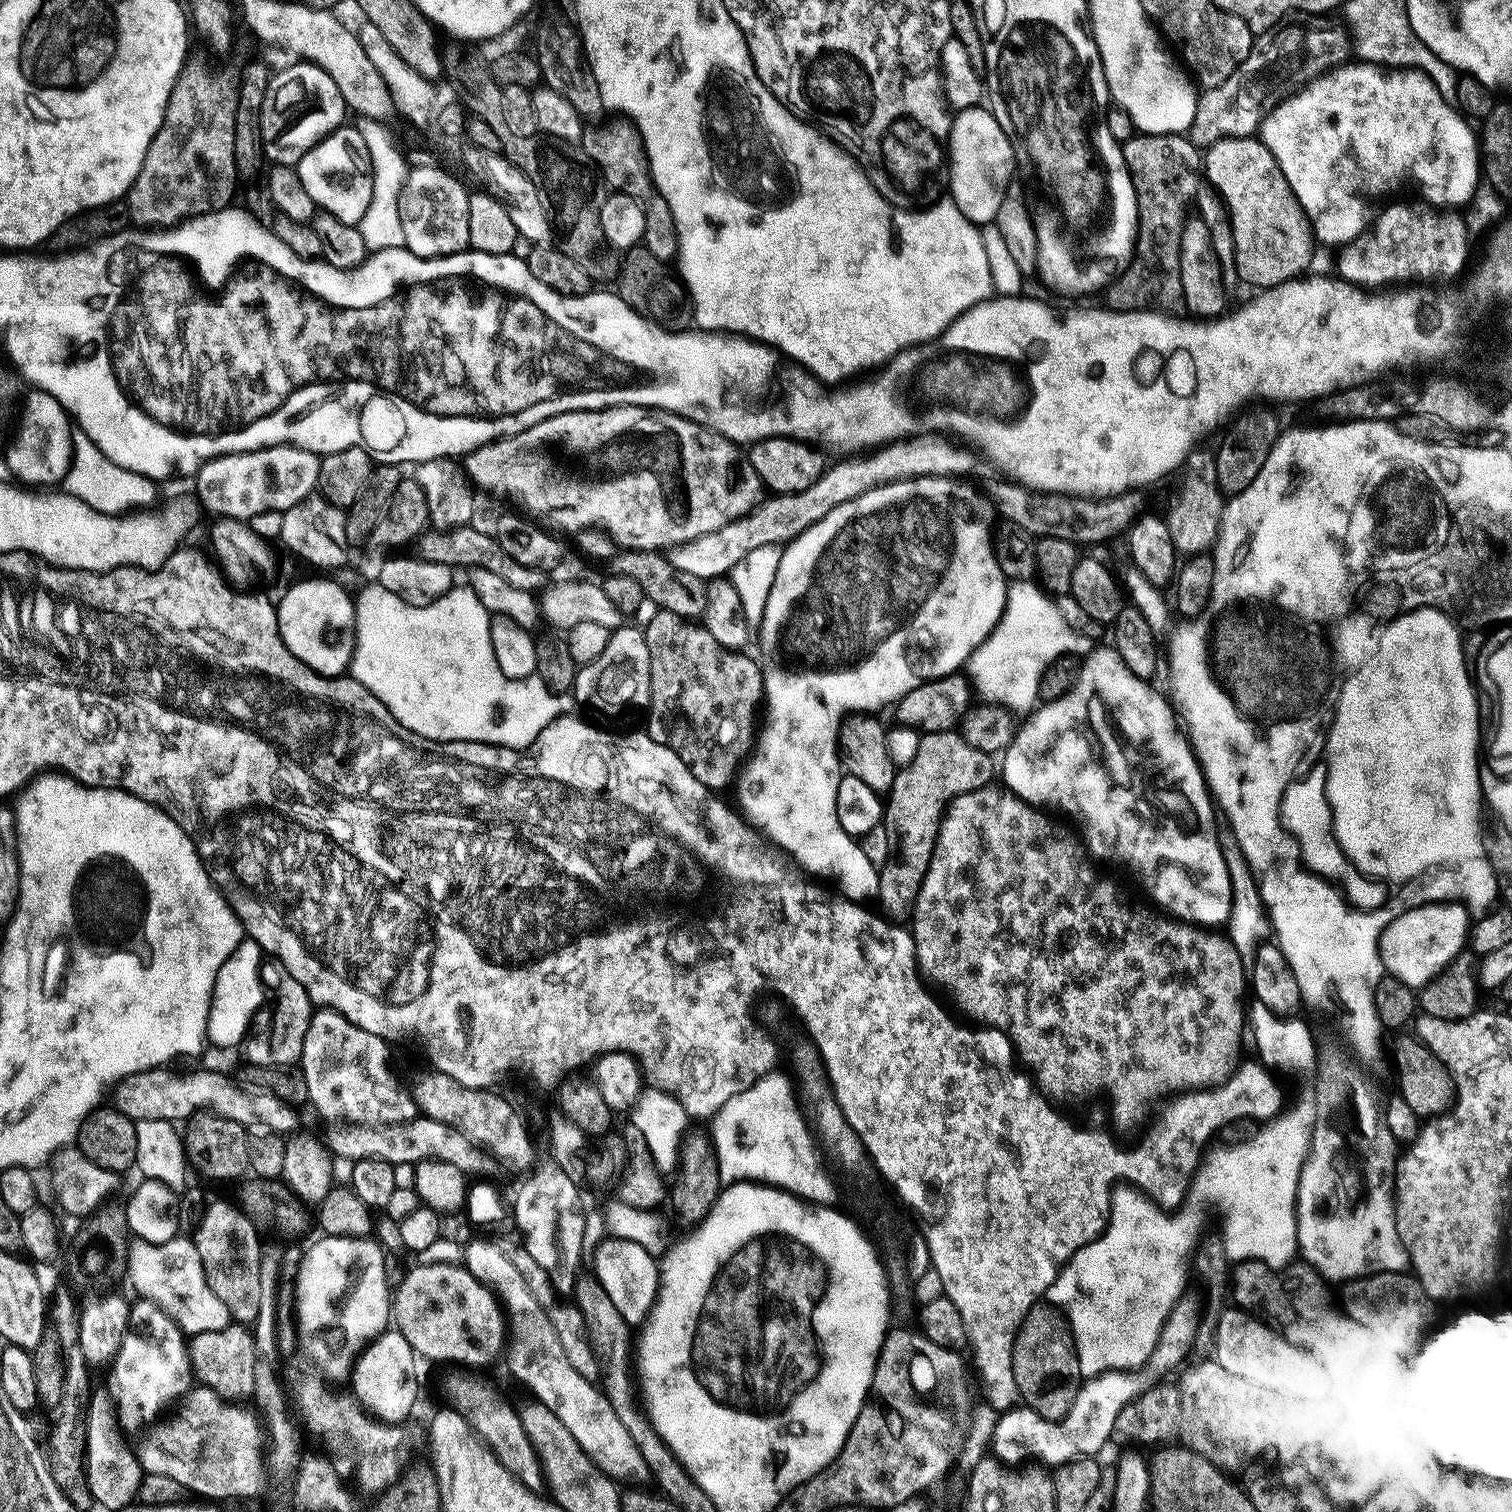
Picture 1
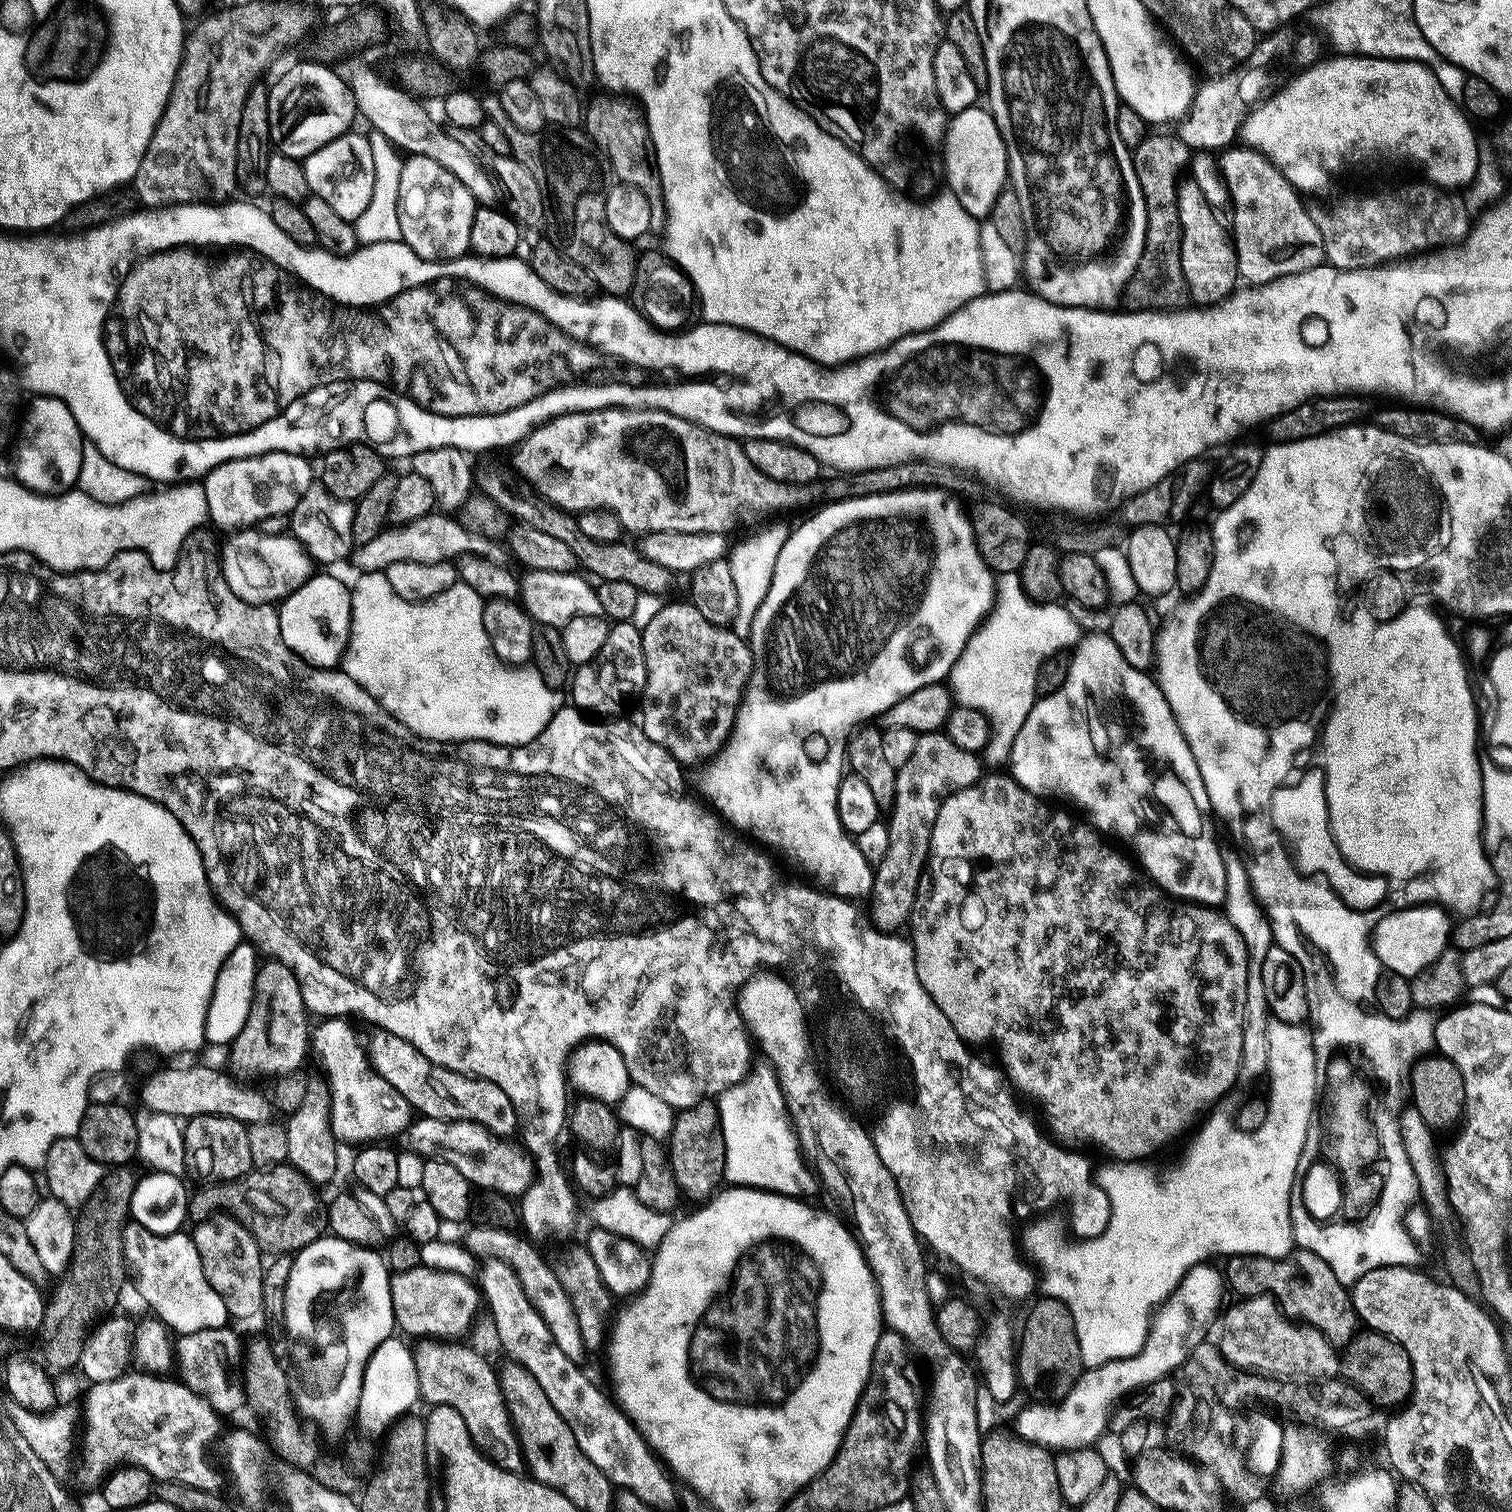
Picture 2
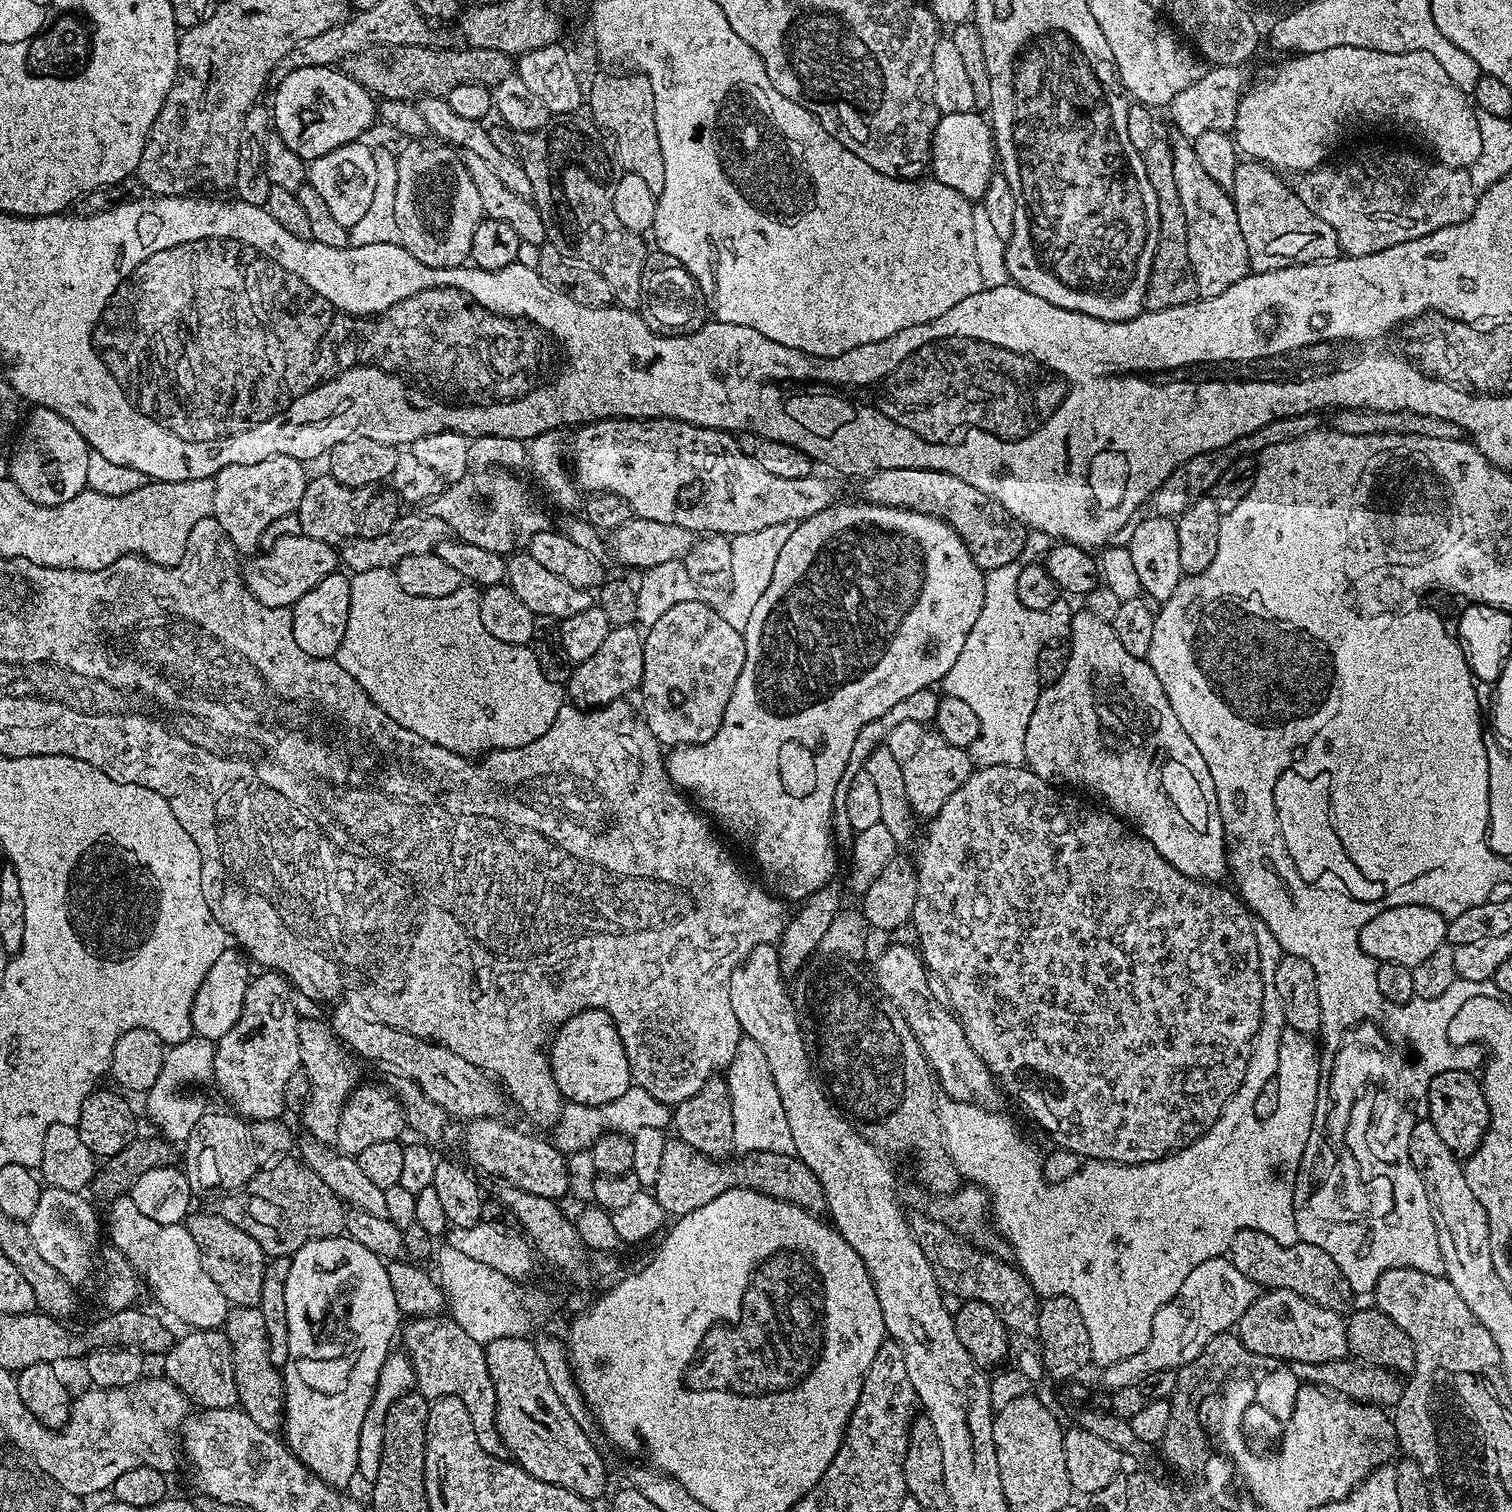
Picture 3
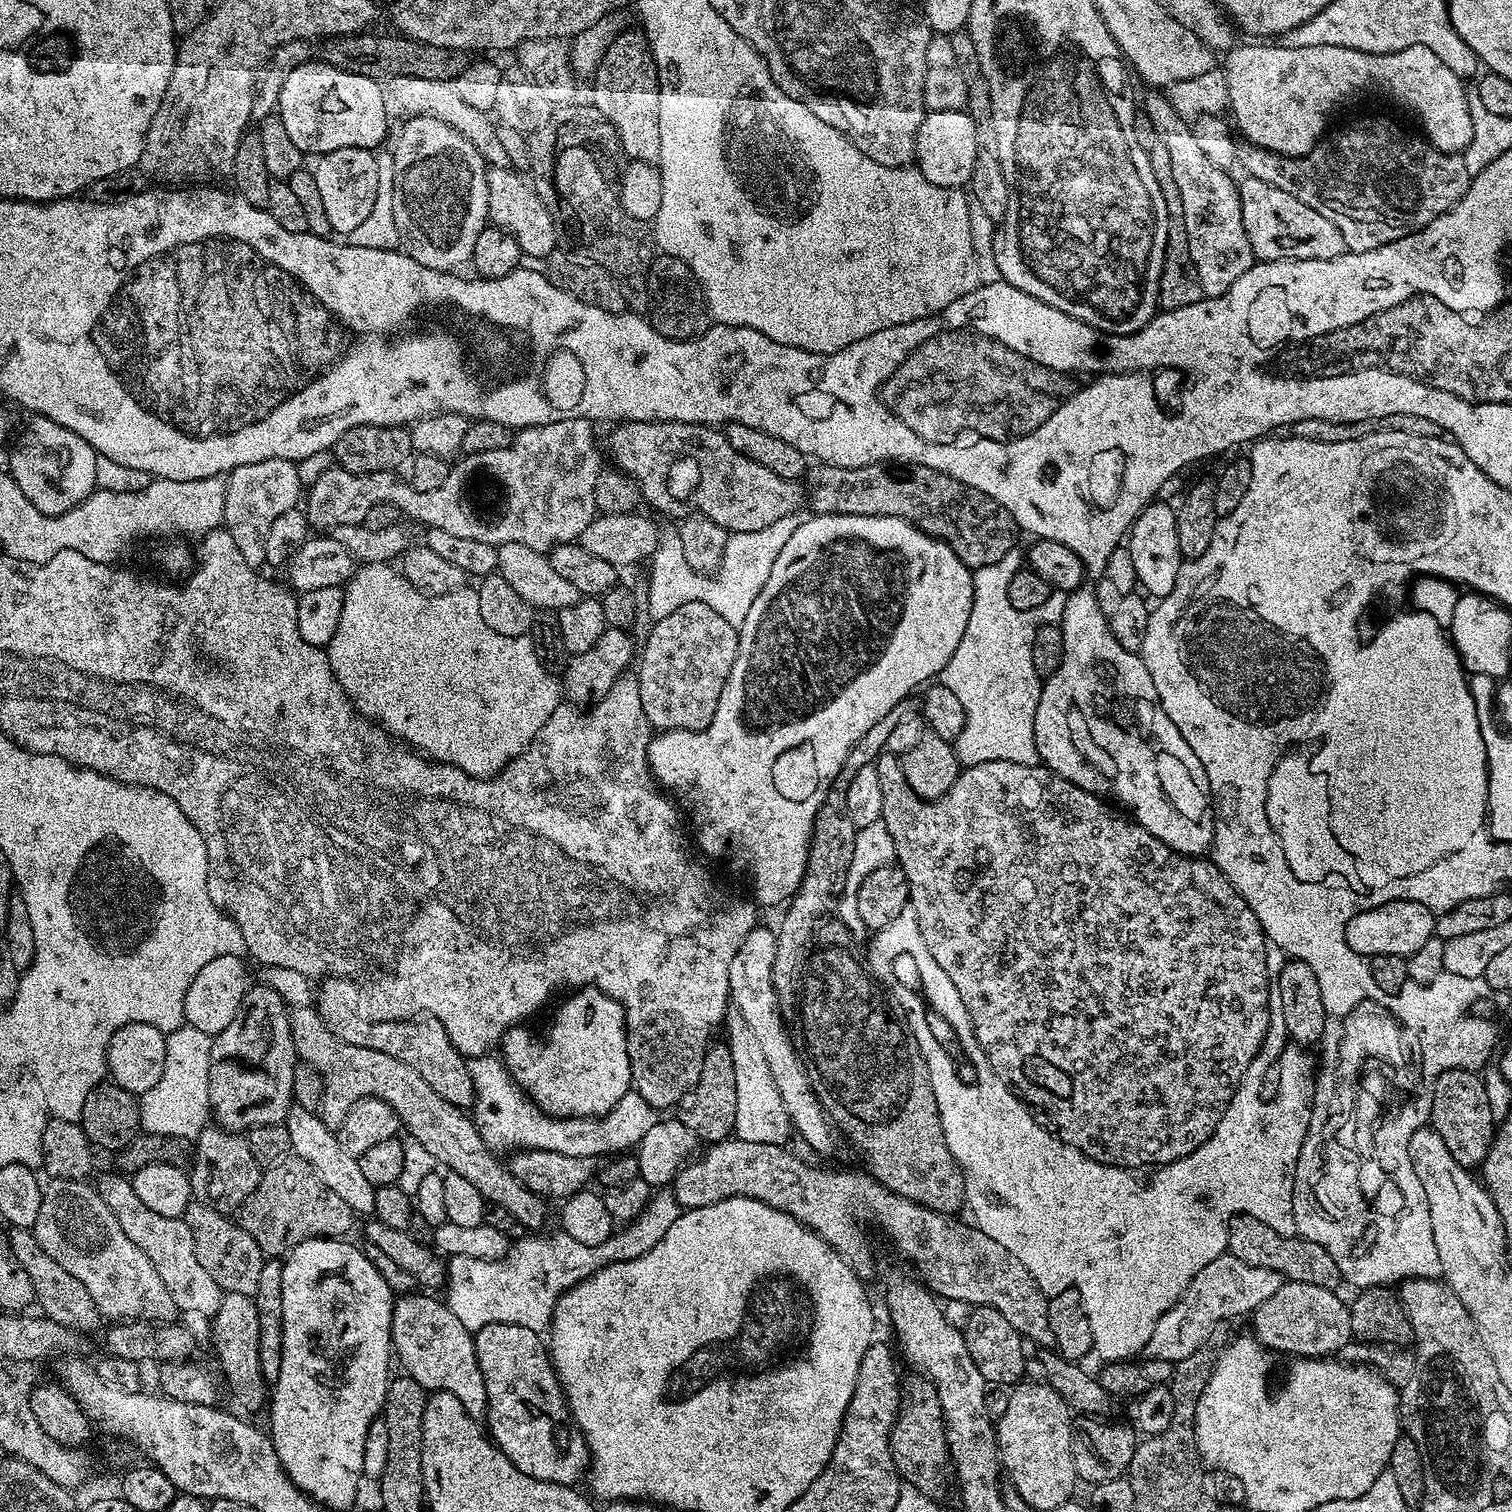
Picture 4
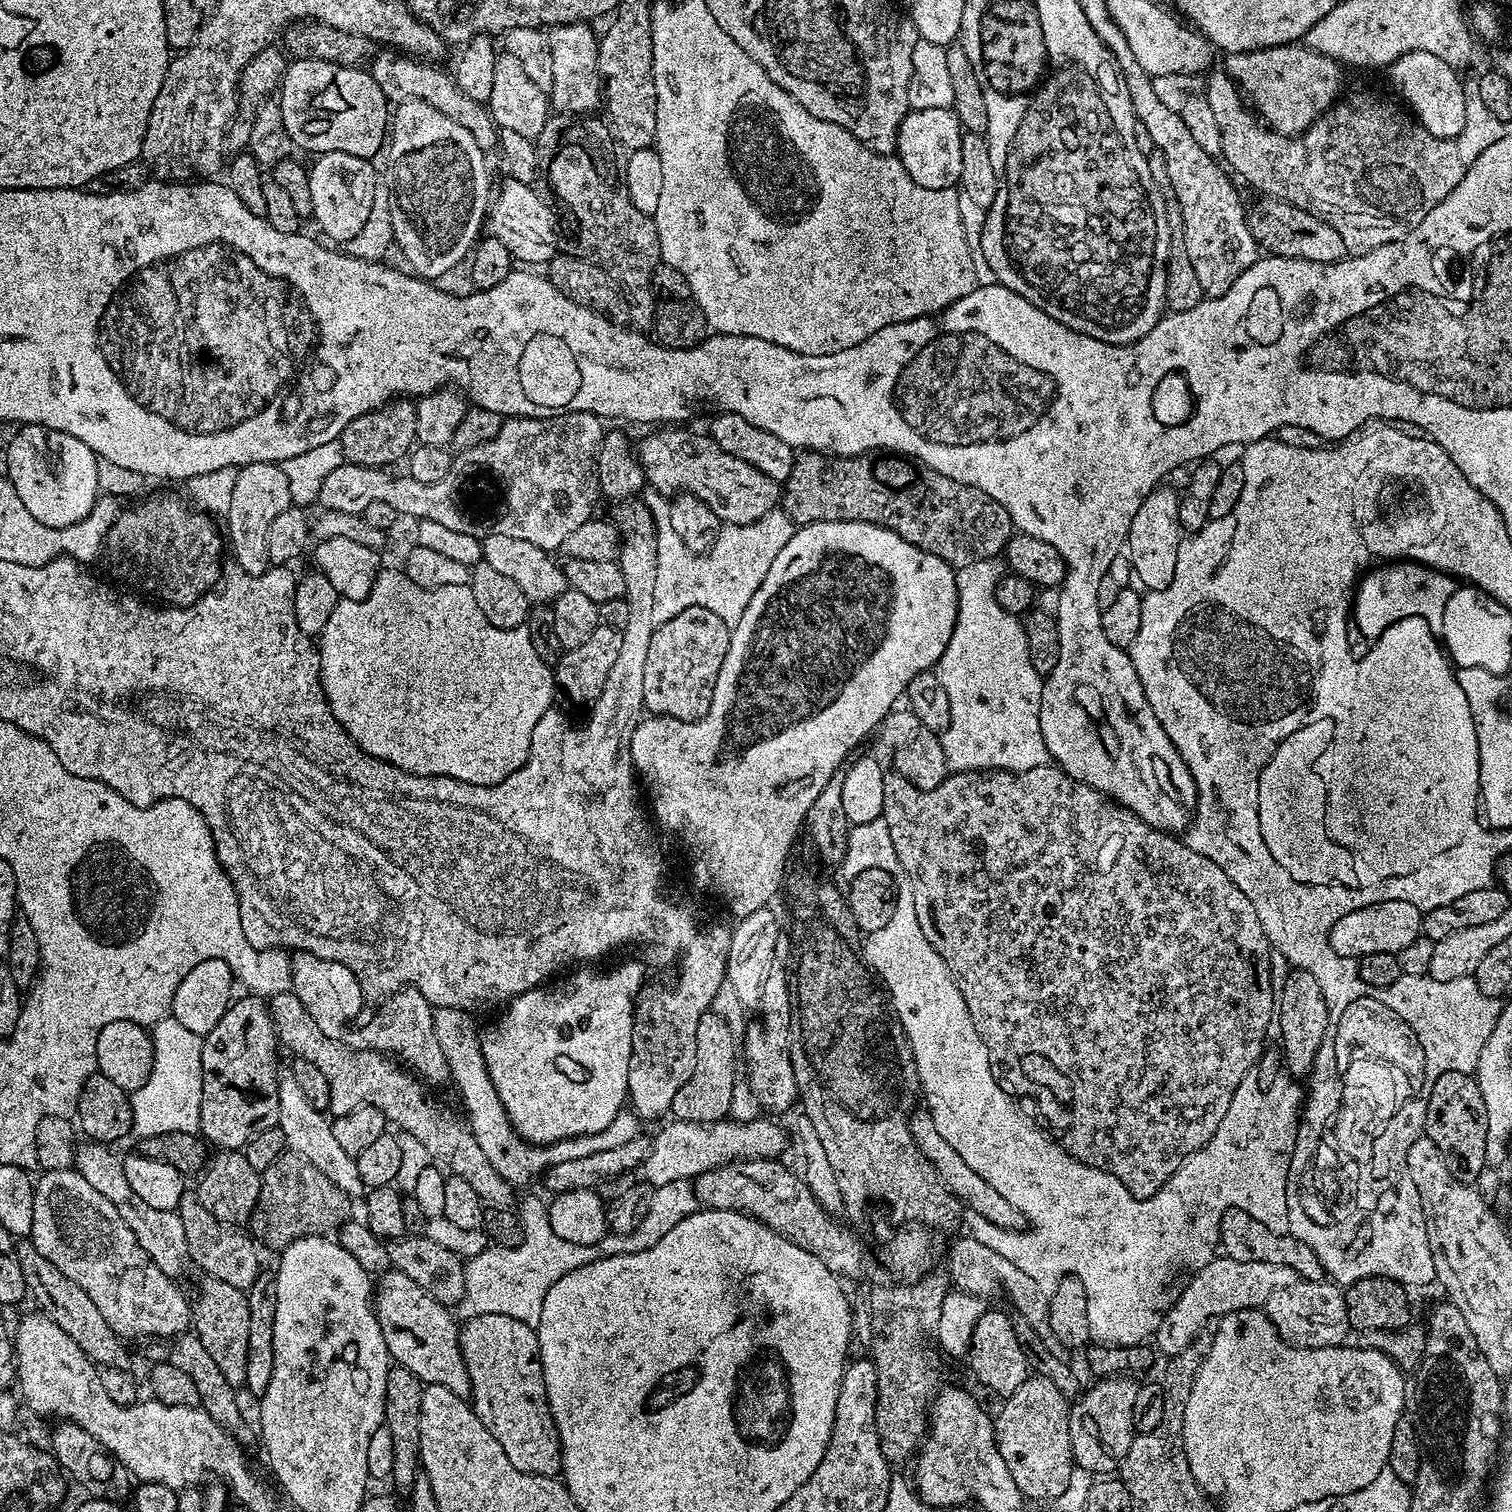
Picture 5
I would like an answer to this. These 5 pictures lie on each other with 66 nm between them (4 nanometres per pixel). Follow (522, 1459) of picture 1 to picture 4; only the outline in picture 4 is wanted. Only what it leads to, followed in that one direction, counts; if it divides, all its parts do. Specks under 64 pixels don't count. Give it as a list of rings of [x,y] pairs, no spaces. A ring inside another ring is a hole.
[[[404,1294],[393,1303],[392,1306],[392,1347],[395,1359],[400,1359],[400,1364],[407,1375],[420,1383],[429,1393],[448,1392],[470,1414],[470,1418],[483,1421],[488,1415],[488,1403],[486,1402],[486,1384],[482,1378],[482,1370],[478,1366],[476,1357],[476,1342],[473,1333],[466,1326],[462,1326],[458,1318],[454,1316],[443,1299],[435,1300],[435,1295]]]

